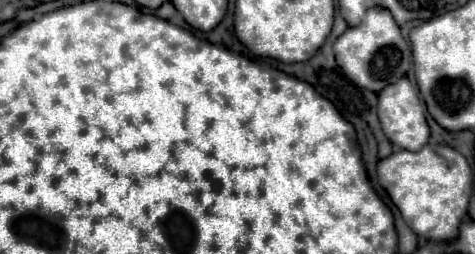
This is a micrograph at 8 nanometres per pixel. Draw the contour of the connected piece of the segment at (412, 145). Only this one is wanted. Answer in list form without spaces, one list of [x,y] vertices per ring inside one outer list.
[[[400,78],[398,82],[386,86],[386,90],[378,92],[378,118],[384,134],[398,148],[420,150],[430,138],[430,128],[426,124],[426,106],[408,78]]]

